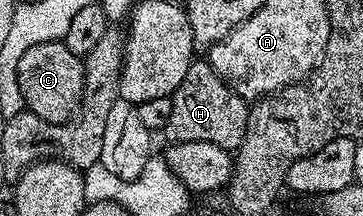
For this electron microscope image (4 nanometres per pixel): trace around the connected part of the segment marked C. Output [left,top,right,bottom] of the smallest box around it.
[17,40,85,124]

